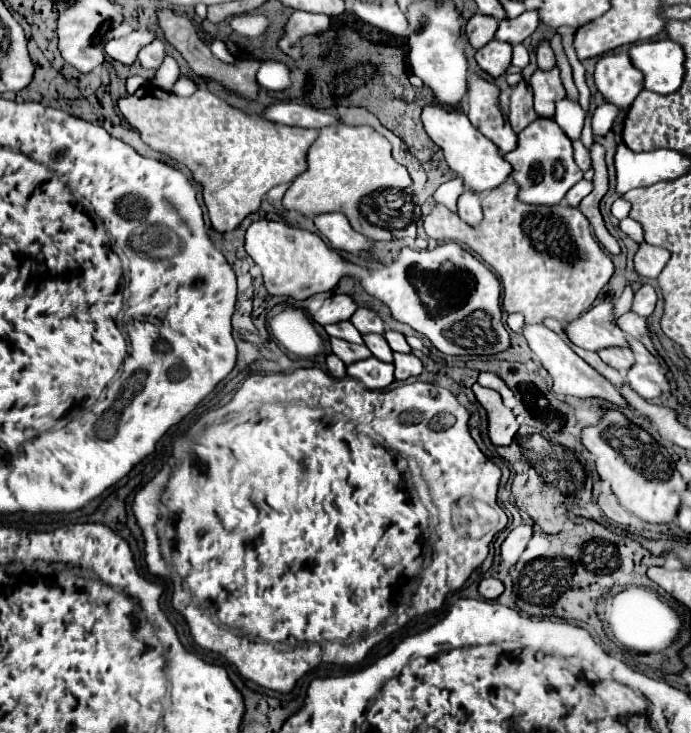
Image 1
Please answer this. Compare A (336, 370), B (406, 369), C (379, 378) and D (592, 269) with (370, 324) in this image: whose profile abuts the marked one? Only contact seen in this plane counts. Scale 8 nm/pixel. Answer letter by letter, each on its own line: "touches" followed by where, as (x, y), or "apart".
A: apart
B: apart
C: apart
D: apart

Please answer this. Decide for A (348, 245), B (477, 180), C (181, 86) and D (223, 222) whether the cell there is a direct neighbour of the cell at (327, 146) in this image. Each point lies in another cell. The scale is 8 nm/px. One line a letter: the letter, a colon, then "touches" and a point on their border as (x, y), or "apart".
A: touches (346, 219)
B: apart
C: apart
D: touches (306, 163)

